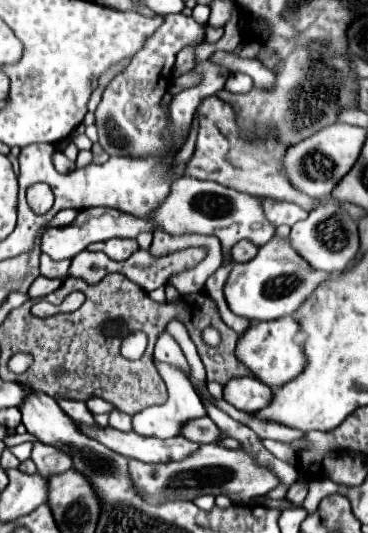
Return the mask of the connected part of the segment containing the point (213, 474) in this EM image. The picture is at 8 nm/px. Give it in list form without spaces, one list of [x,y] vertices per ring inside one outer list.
[[[215,443],[201,445],[195,453],[185,457],[183,461],[169,461],[169,463],[143,463],[137,459],[129,459],[129,475],[133,489],[143,495],[147,503],[159,505],[165,501],[187,499],[193,501],[199,495],[227,495],[235,505],[247,505],[251,499],[269,493],[275,485],[279,485],[277,477],[259,467],[251,455],[243,449],[225,449]]]

